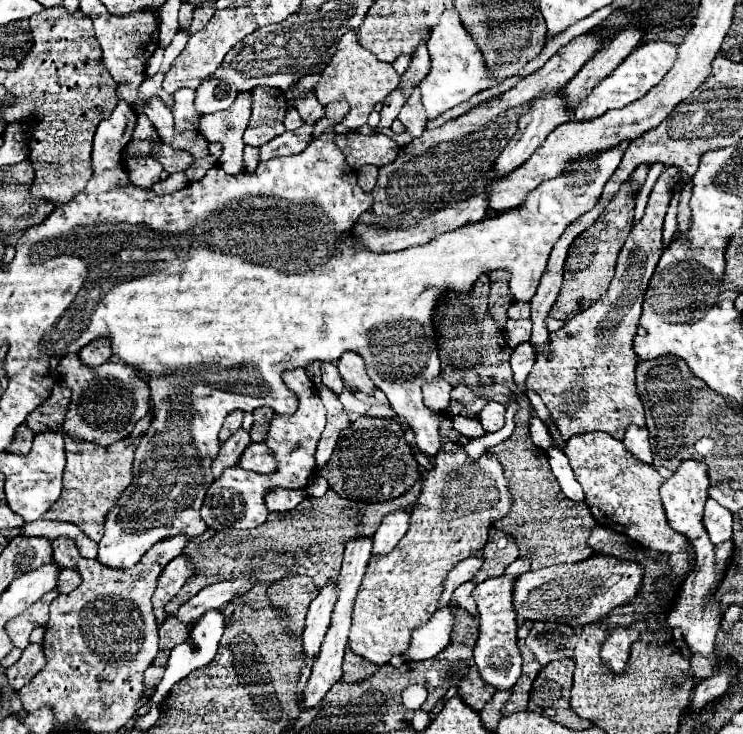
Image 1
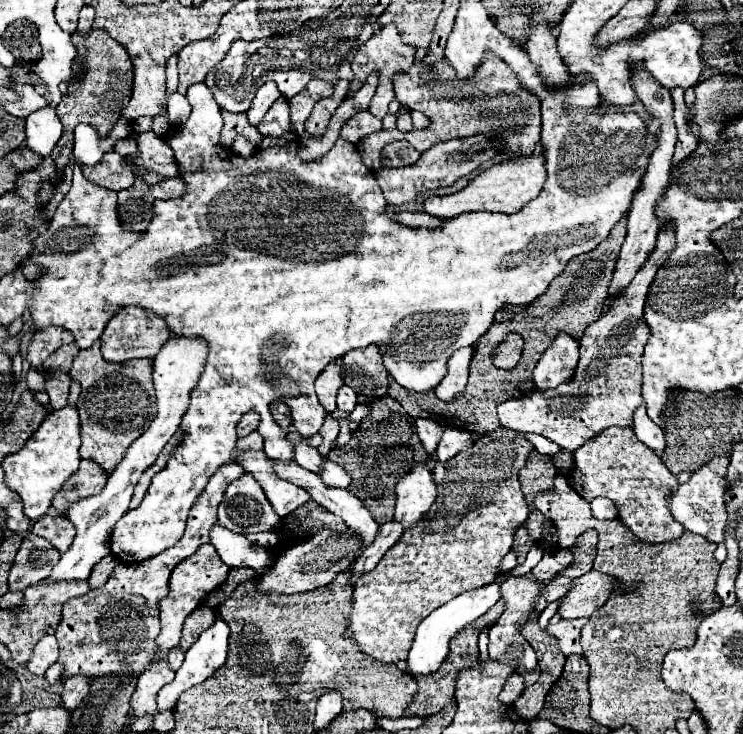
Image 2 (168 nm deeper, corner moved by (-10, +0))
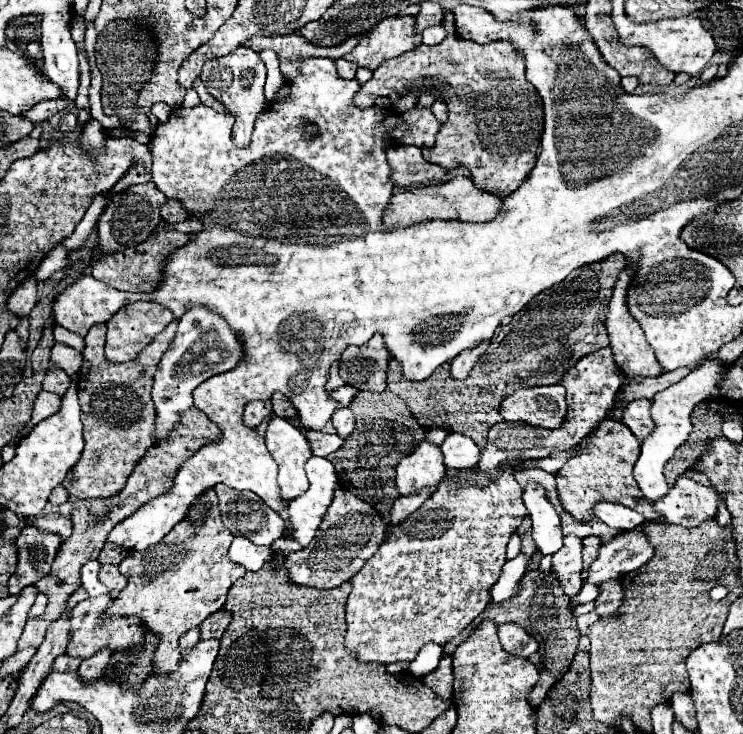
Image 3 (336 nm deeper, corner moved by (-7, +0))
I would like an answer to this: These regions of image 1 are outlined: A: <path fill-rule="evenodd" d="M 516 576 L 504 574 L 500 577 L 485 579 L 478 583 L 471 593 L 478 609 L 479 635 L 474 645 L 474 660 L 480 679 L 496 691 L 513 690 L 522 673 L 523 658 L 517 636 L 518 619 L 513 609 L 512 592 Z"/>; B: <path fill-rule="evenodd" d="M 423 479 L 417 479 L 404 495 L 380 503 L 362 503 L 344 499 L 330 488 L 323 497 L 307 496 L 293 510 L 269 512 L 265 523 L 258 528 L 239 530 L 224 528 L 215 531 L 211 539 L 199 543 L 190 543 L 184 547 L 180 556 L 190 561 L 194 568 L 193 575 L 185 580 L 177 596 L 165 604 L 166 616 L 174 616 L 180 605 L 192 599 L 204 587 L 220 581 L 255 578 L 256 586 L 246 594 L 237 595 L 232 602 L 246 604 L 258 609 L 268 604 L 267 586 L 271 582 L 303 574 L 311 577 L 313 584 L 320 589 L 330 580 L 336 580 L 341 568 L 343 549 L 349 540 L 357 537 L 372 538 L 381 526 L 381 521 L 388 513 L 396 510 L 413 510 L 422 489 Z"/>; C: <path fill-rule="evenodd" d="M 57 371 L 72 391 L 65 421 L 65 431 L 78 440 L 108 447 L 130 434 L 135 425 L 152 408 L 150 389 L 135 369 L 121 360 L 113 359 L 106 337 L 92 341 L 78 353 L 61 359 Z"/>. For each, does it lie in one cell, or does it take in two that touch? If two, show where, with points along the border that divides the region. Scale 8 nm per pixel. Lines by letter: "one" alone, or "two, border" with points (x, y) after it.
A: one
B: one
C: two, border (78, 353), (78, 358), (89, 367), (96, 366), (110, 358), (112, 359)

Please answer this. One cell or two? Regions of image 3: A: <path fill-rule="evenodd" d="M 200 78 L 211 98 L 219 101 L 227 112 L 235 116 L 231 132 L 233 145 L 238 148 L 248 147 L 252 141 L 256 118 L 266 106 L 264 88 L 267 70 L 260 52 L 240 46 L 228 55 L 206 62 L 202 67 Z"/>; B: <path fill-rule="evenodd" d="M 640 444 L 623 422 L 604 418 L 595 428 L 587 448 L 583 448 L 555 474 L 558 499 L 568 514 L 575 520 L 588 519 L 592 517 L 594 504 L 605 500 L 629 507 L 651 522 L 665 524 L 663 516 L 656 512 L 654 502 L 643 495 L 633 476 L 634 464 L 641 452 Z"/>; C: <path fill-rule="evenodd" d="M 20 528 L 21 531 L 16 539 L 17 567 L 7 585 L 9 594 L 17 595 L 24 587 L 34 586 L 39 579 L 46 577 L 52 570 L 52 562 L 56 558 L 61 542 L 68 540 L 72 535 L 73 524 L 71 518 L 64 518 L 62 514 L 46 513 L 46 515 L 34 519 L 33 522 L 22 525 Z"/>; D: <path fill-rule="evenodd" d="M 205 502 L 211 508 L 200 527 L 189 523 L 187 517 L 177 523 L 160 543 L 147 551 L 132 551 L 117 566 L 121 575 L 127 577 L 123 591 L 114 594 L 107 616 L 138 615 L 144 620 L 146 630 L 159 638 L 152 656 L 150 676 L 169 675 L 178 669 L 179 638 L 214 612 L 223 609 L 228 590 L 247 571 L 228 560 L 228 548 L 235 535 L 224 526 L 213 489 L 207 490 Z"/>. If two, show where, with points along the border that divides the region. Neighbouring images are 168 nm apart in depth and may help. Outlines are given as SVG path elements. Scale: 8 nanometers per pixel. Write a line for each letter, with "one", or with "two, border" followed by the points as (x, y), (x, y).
A: one
B: one
C: two, border (33, 521), (38, 530), (51, 532), (61, 541)
D: one

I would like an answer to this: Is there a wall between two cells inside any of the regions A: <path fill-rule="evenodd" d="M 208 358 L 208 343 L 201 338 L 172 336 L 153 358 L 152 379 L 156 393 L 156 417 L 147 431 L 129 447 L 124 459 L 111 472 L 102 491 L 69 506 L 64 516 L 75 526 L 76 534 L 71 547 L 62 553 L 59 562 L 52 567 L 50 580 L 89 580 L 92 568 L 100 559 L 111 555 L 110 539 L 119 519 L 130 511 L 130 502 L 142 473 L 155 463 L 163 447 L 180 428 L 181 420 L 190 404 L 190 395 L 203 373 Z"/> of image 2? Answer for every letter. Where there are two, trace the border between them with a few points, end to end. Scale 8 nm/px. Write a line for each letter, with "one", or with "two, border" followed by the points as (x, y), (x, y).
A: one

